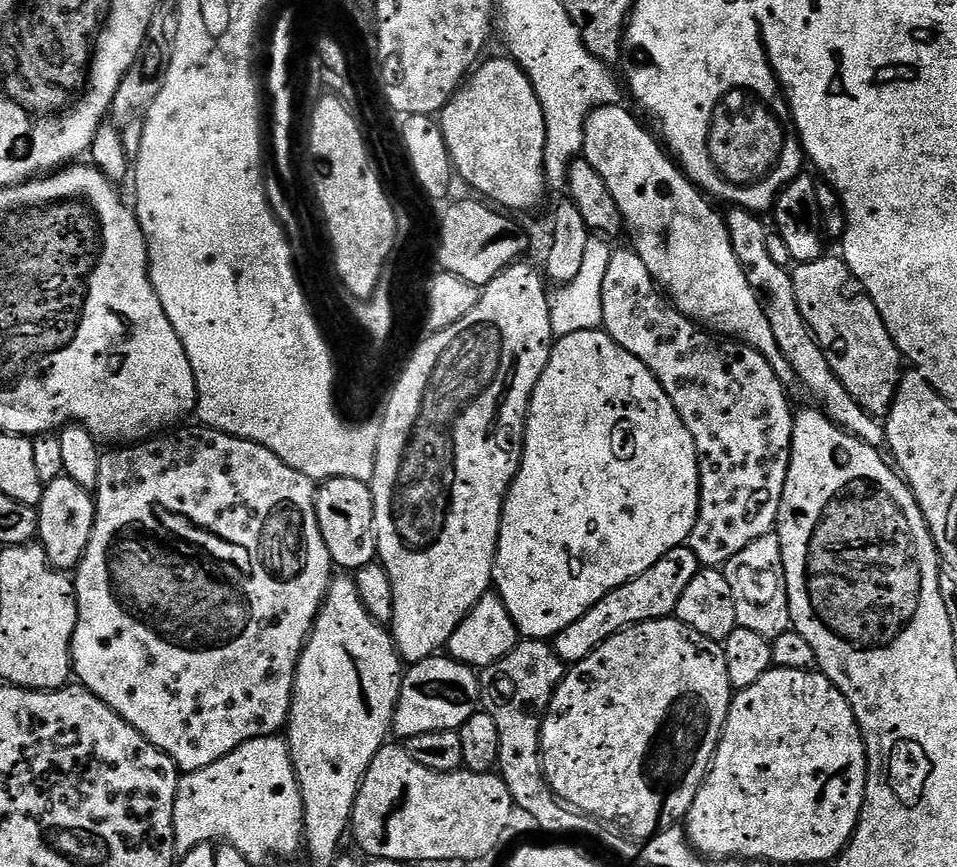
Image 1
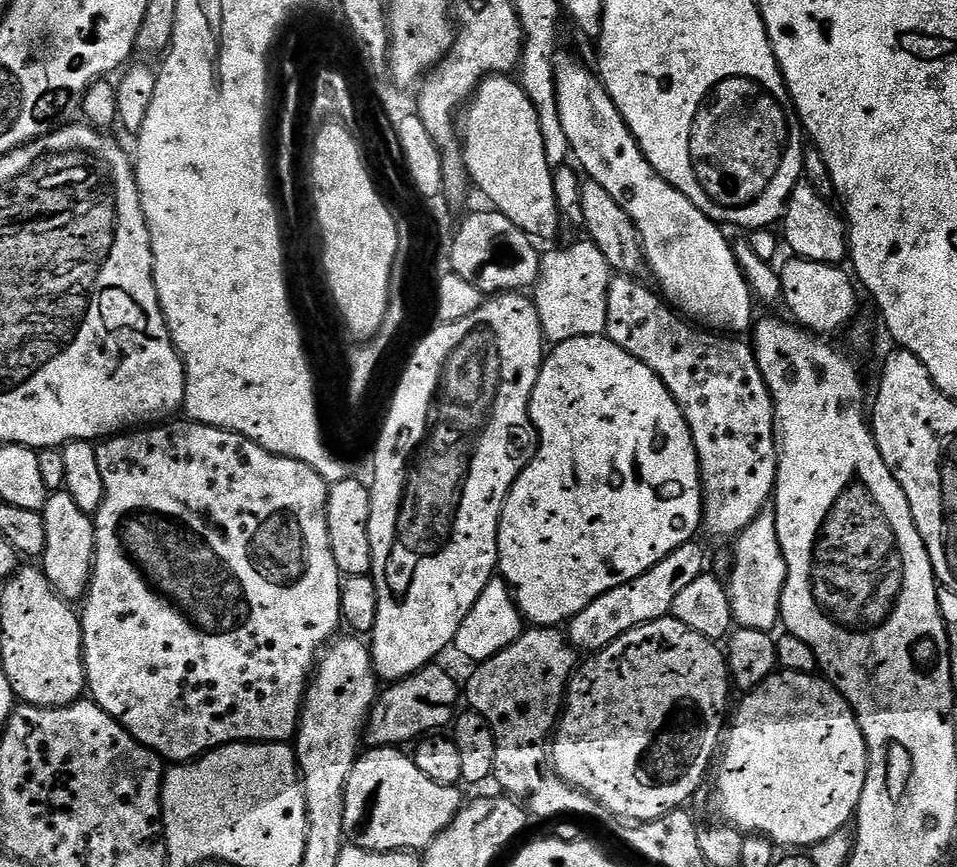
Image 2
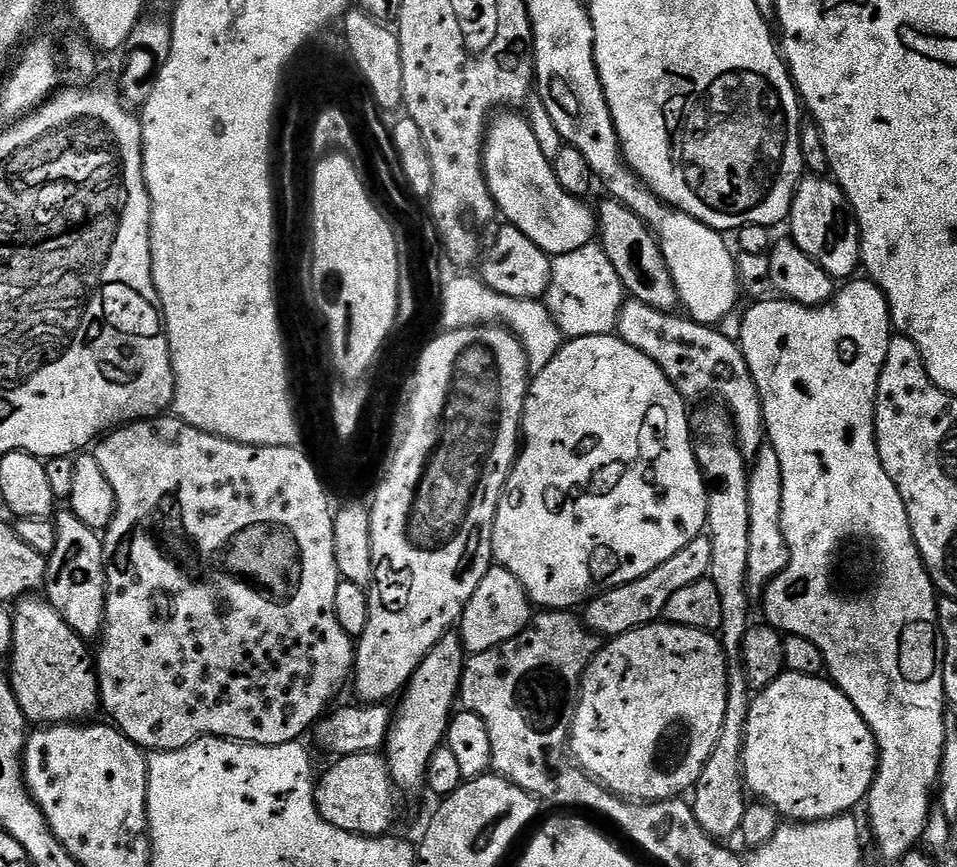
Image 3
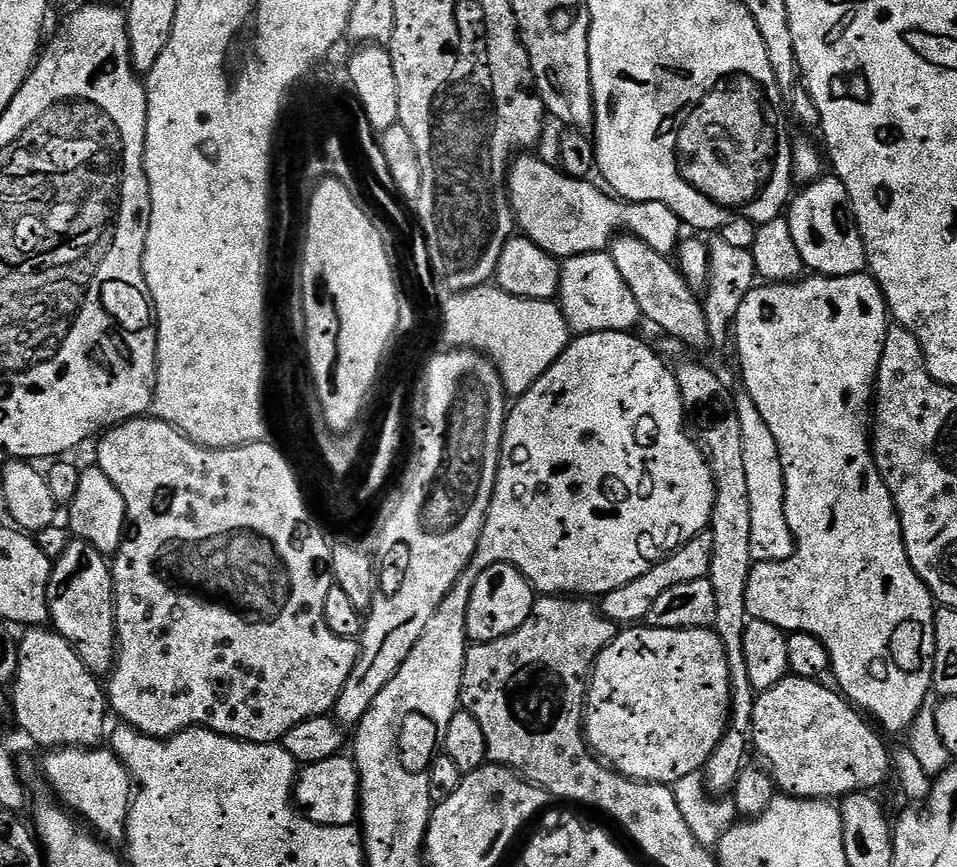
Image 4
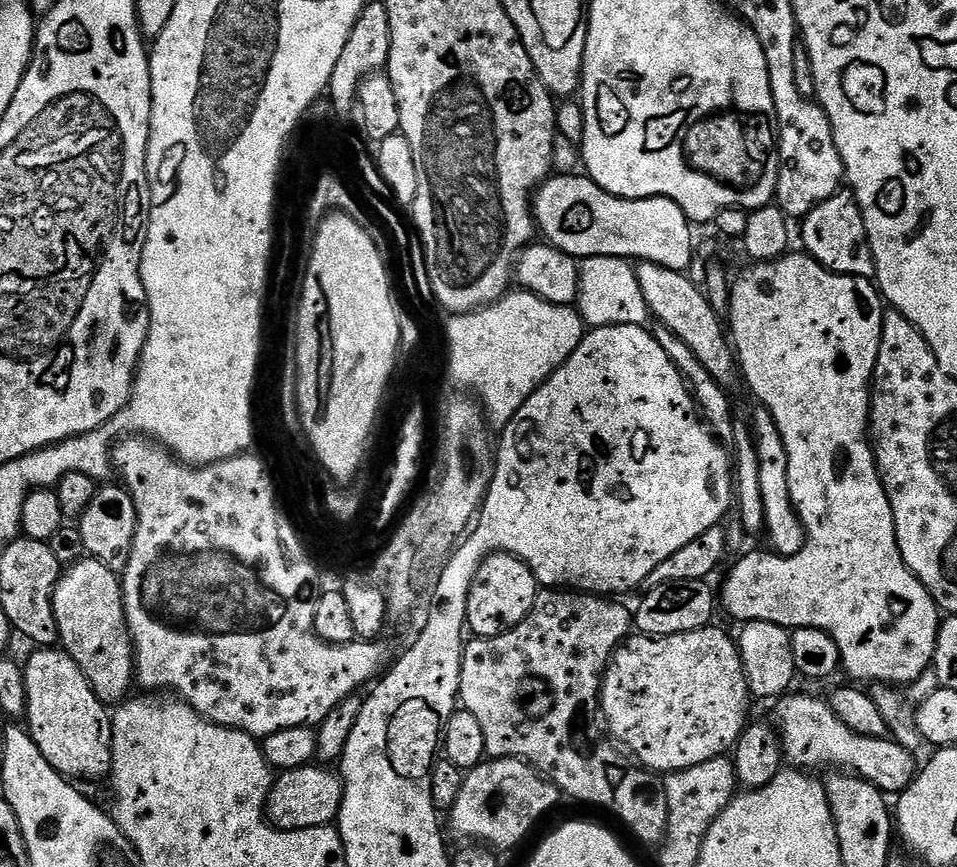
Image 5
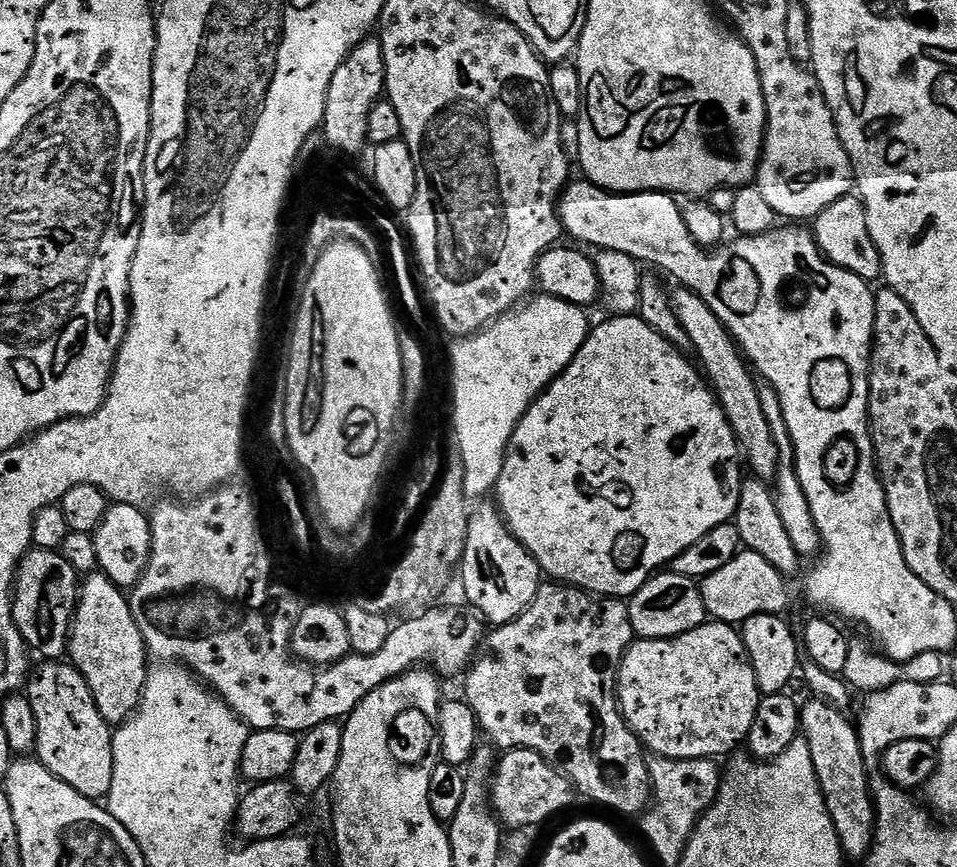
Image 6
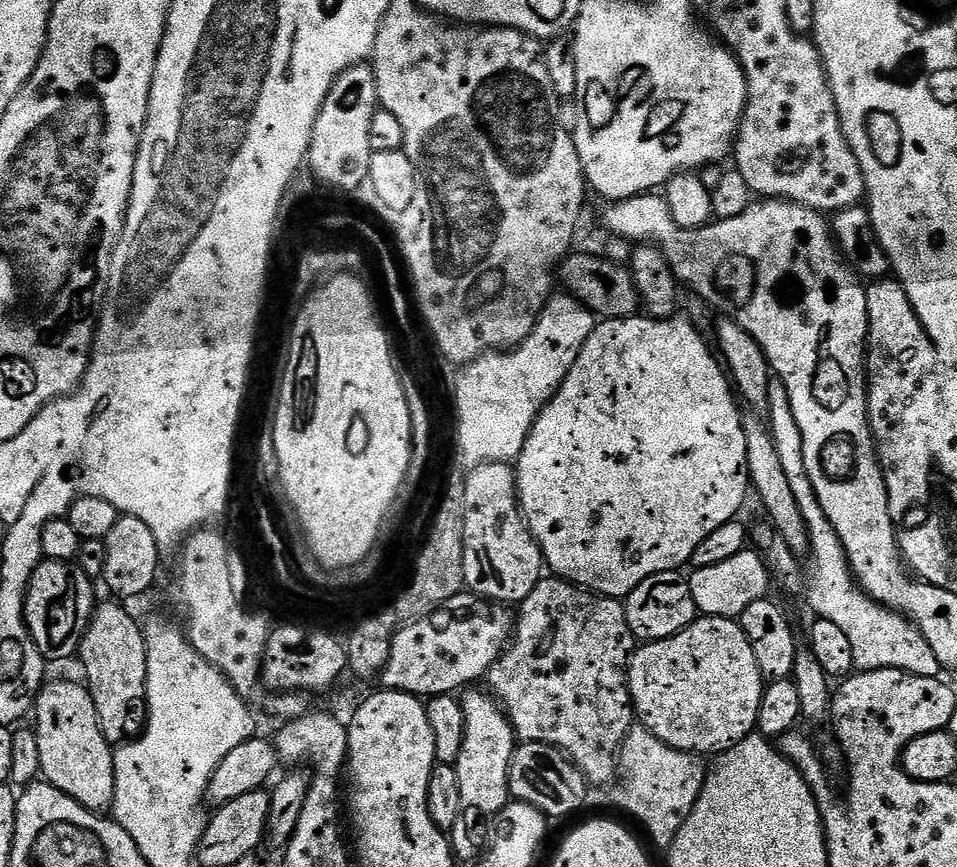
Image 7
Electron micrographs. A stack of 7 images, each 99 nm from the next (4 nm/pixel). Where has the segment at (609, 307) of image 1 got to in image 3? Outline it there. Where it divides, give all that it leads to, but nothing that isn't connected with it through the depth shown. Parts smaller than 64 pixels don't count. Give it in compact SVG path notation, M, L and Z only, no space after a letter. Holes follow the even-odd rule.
M631 298L625 299L621 306L614 332L621 340L634 346L634 350L642 350L646 358L654 361L681 396L692 401L699 396L712 395L708 397L719 401L732 414L736 436L745 457L758 456L760 445L766 440L764 411L750 366L737 341L724 337L719 327L699 324L687 315L663 312Z

